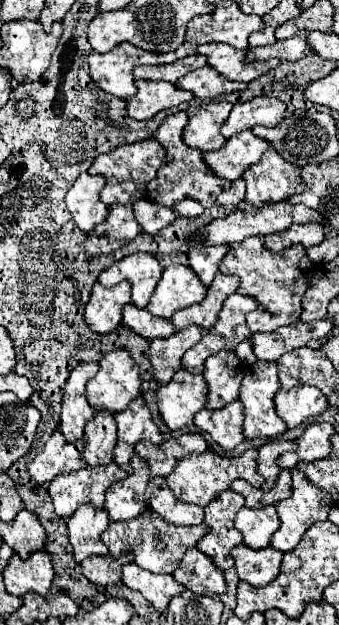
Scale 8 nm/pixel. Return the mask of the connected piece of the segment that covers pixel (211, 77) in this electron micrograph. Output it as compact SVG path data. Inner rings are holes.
M210 66L198 68L198 70L190 72L188 76L182 76L176 82L176 86L180 86L182 90L194 92L194 96L198 96L198 98L216 98L216 96L226 94L226 92L246 90L244 82L230 82L228 78L224 78L222 74L218 74Z

